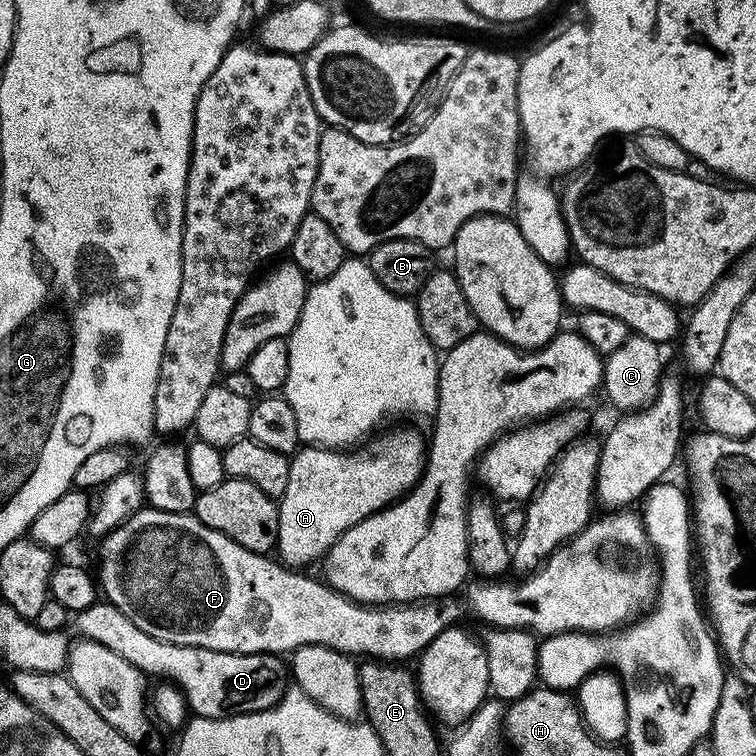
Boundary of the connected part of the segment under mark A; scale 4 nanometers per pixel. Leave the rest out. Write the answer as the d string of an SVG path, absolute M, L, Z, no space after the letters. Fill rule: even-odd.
M392 428L383 432L351 450L304 446L291 457L290 483L286 486L286 494L278 497L280 517L275 551L281 564L293 570L307 569L307 564L314 563L316 559L317 563L327 556L334 542L338 542L346 530L375 512L383 512L389 504L397 503L420 483L426 463L425 433L423 436L416 428Z

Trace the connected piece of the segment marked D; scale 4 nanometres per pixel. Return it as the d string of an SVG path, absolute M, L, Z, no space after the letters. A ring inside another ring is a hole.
M107 602L91 604L86 610L75 613L74 624L75 620L76 628L80 631L79 635L83 639L98 642L102 646L106 646L106 650L114 650L114 654L126 658L126 662L130 662L130 666L134 666L144 673L145 677L164 676L160 678L167 678L171 683L177 685L181 694L184 695L184 701L188 703L189 709L196 716L219 720L222 716L238 716L241 712L261 712L279 704L290 687L289 669L286 667L285 661L283 664L280 661L283 659L276 654L215 652L205 648L184 648L180 644L162 642L158 638L146 634L146 630L138 630L138 626L134 626L134 622L130 622L130 618L126 618L126 614L122 614L122 610L118 610L113 604Z

